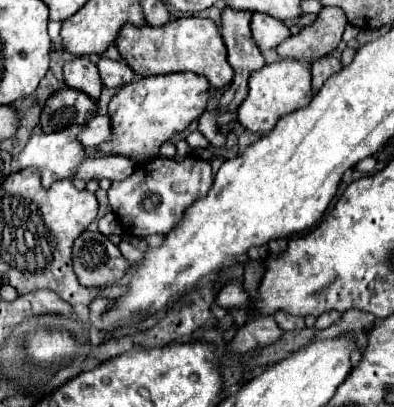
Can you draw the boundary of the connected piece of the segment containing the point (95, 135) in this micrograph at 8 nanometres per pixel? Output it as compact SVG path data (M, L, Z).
M95 115L79 133L77 141L83 143L83 147L95 147L99 141L109 139L109 117L107 115Z

